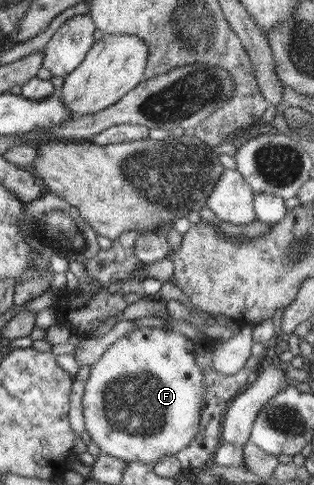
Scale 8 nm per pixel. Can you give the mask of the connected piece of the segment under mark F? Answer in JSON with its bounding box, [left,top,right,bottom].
[79,325,207,465]

